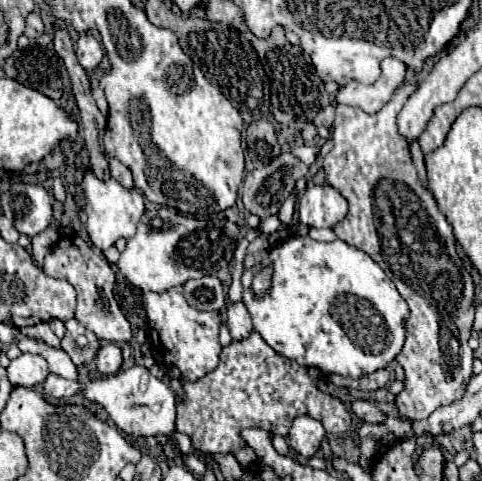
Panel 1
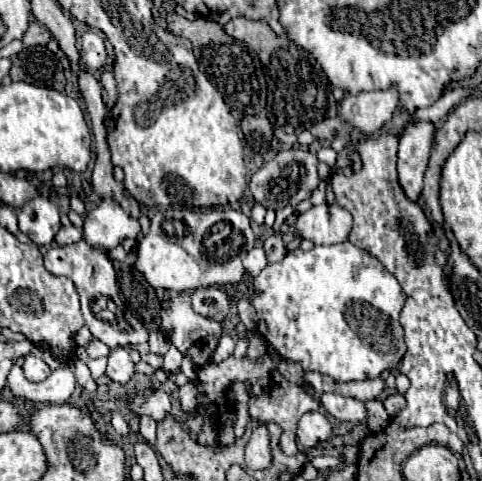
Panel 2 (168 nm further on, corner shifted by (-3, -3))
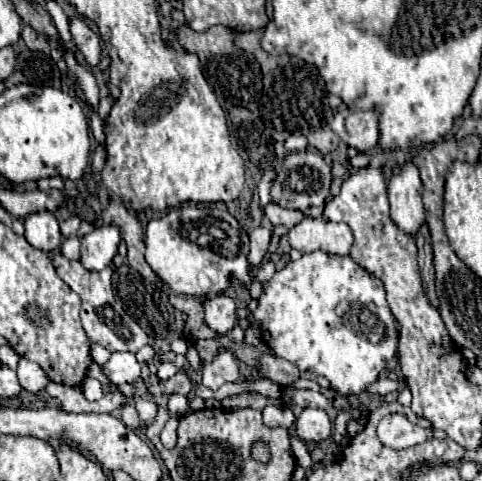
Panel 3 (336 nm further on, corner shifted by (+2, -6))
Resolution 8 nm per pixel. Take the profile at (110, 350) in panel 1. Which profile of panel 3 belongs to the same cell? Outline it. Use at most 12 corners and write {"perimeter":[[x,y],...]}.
{"perimeter":[[114,352],[104,366],[112,384],[132,384],[140,364],[130,352]]}

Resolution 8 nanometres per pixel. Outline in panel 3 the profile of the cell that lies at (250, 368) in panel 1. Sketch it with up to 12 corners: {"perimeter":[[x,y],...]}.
{"perimeter":[[268,404],[264,424],[268,428],[290,428],[296,416],[290,406]]}

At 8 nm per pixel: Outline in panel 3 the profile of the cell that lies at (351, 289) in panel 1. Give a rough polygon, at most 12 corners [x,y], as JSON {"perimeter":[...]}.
{"perimeter":[[318,250],[262,286],[276,356],[364,388],[396,356],[384,284]]}

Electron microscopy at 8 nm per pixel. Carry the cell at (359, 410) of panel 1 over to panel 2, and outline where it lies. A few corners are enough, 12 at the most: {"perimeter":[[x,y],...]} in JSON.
{"perimeter":[[337,393],[319,401],[335,419],[365,423],[363,401]]}

